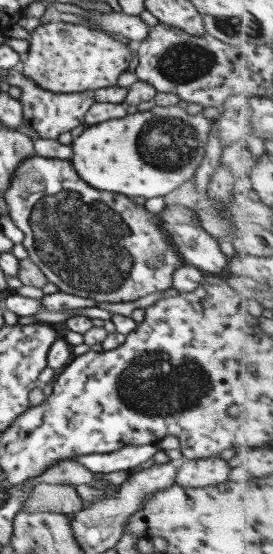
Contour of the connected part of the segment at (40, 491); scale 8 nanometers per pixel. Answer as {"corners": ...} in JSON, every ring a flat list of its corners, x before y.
{"corners":[[40,483,34,486,28,499,24,499,24,505,20,511,44,512,44,510,50,510,50,512,76,514,83,509,83,505,82,499,76,492,76,486]]}

